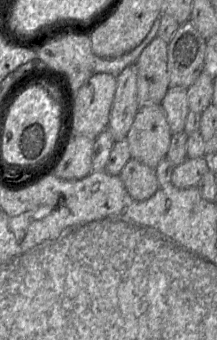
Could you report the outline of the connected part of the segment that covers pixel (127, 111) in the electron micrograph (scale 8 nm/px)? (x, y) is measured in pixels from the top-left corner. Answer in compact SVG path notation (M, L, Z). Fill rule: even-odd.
M136 63L127 66L117 75L116 81L117 87L108 123L115 142L126 139L139 110Z

